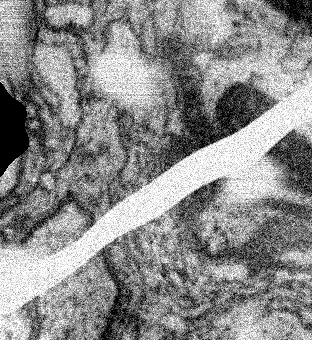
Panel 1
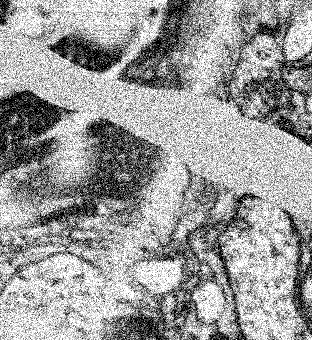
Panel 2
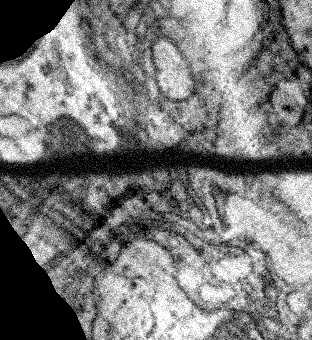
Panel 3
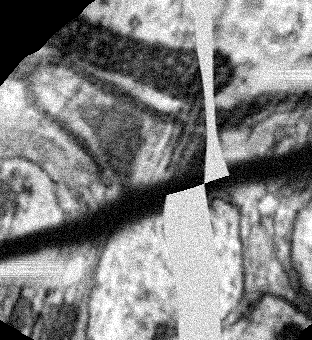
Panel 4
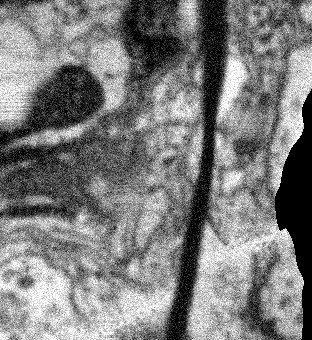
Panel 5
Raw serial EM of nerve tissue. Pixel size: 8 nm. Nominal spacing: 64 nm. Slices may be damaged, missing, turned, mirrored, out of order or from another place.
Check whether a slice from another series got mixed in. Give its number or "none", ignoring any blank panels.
none

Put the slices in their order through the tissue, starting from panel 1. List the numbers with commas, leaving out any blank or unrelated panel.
1, 4, 5, 2, 3

